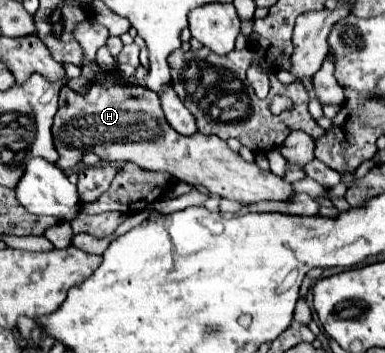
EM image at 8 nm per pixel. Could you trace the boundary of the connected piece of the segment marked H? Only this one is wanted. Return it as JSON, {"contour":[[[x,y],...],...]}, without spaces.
{"contour":[[[107,71],[105,73],[105,83],[103,85],[91,85],[87,95],[79,95],[69,87],[63,87],[59,93],[59,111],[55,115],[53,123],[53,139],[55,147],[59,153],[59,169],[73,169],[81,157],[91,151],[101,157],[101,161],[107,163],[137,163],[143,169],[149,171],[165,171],[171,173],[175,179],[191,183],[191,185],[201,185],[209,193],[219,195],[223,199],[239,201],[239,203],[257,203],[257,201],[291,201],[293,199],[293,185],[287,183],[283,177],[273,175],[271,171],[259,169],[255,163],[245,161],[239,153],[231,151],[229,145],[219,139],[219,137],[203,137],[201,133],[195,133],[195,137],[183,137],[171,125],[167,123],[161,101],[155,93],[143,87],[127,87],[119,81],[117,71]]]}

